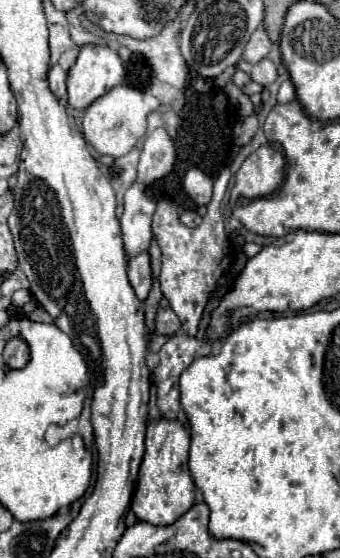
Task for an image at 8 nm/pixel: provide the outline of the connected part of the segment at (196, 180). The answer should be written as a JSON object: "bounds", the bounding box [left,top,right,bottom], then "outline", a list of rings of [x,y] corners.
{"bounds":[184,168,212,204],"outline":[[[190,168],[184,176],[186,194],[198,204],[208,204],[212,198],[212,178],[200,168]]]}

